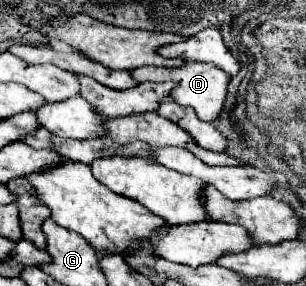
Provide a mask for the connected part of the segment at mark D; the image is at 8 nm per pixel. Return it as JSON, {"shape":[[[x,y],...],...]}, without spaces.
{"shape":[[[189,61],[181,67],[173,67],[173,69],[165,69],[165,67],[137,67],[131,71],[131,77],[137,79],[137,83],[141,81],[175,81],[177,87],[171,89],[171,101],[175,101],[179,107],[191,107],[199,119],[213,123],[223,107],[223,99],[225,99],[225,91],[227,91],[227,83],[229,83],[229,75],[223,73],[221,69],[215,69],[215,65],[211,63],[199,63],[199,61]]]}

